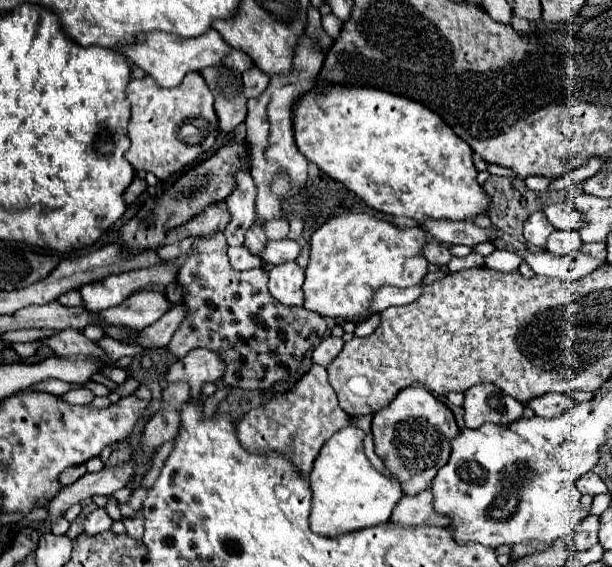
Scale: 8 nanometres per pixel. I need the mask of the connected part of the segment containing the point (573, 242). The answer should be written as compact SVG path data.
M553 232L549 238L547 238L547 250L555 256L567 256L571 252L577 252L581 250L583 246L583 240L579 238L577 232Z

